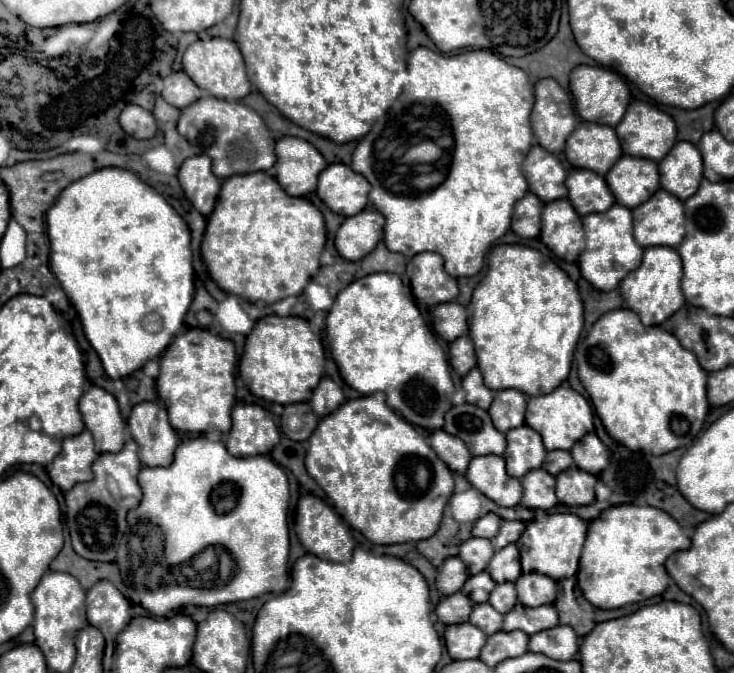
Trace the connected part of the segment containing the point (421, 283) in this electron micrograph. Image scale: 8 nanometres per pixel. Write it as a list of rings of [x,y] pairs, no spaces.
[[[419,253],[413,257],[415,273],[411,277],[413,295],[417,301],[435,307],[457,299],[457,281],[443,269],[443,257],[437,253]]]

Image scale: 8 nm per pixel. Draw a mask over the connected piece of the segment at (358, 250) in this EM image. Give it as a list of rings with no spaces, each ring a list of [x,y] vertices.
[[[361,211],[347,217],[335,235],[335,249],[345,261],[361,261],[379,243],[385,217],[377,211]]]

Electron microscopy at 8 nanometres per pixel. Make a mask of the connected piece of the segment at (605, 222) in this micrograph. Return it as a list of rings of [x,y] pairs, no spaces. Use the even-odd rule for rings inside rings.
[[[615,203],[605,213],[591,213],[583,217],[587,249],[579,257],[581,275],[599,291],[613,291],[627,273],[641,265],[643,249],[635,243],[633,237],[633,215],[623,205]]]

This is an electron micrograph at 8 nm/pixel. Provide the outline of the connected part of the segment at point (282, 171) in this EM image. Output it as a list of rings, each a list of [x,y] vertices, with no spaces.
[[[281,137],[275,145],[277,181],[293,197],[307,197],[317,187],[319,173],[327,167],[323,155],[305,139]]]

